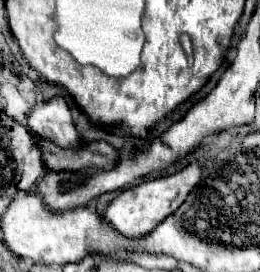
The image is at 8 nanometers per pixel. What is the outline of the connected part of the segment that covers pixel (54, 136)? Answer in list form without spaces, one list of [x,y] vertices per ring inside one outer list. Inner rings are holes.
[[[55,96],[47,102],[35,104],[35,108],[27,116],[27,126],[43,140],[49,140],[61,148],[79,146],[81,142],[63,96]]]

